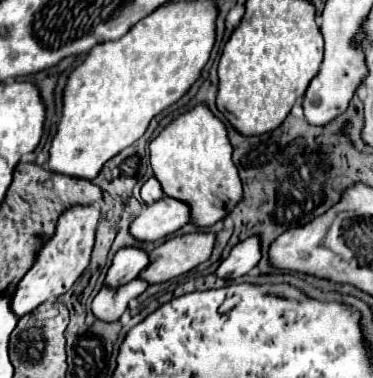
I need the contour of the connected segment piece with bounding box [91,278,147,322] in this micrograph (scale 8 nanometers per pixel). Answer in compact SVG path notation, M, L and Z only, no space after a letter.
M137 278L137 280L131 280L129 284L125 284L125 288L117 288L117 292L109 292L109 288L101 288L101 292L93 298L93 314L97 320L103 320L103 322L117 322L123 312L127 310L127 304L129 300L141 296L145 292L147 284Z

